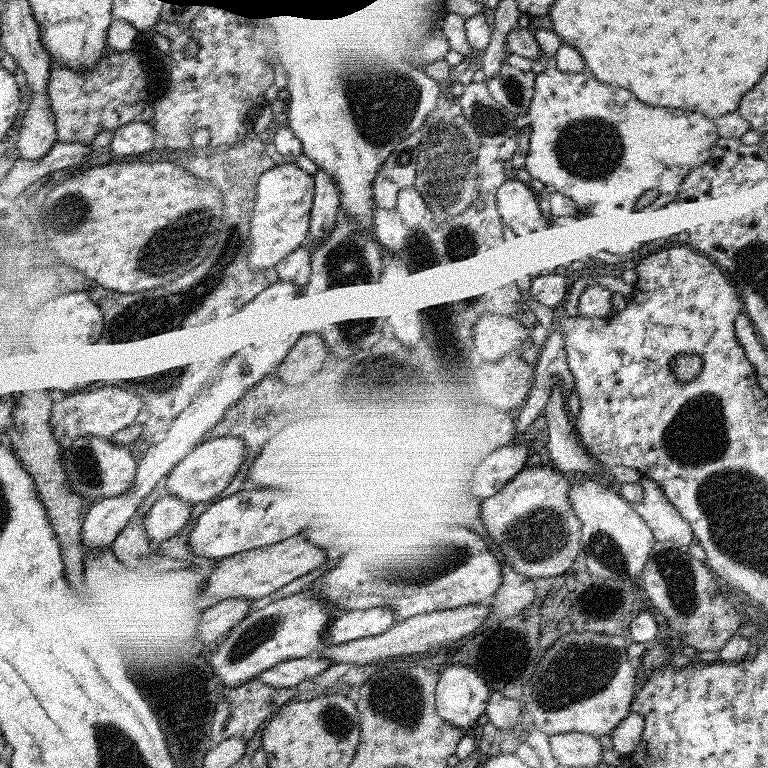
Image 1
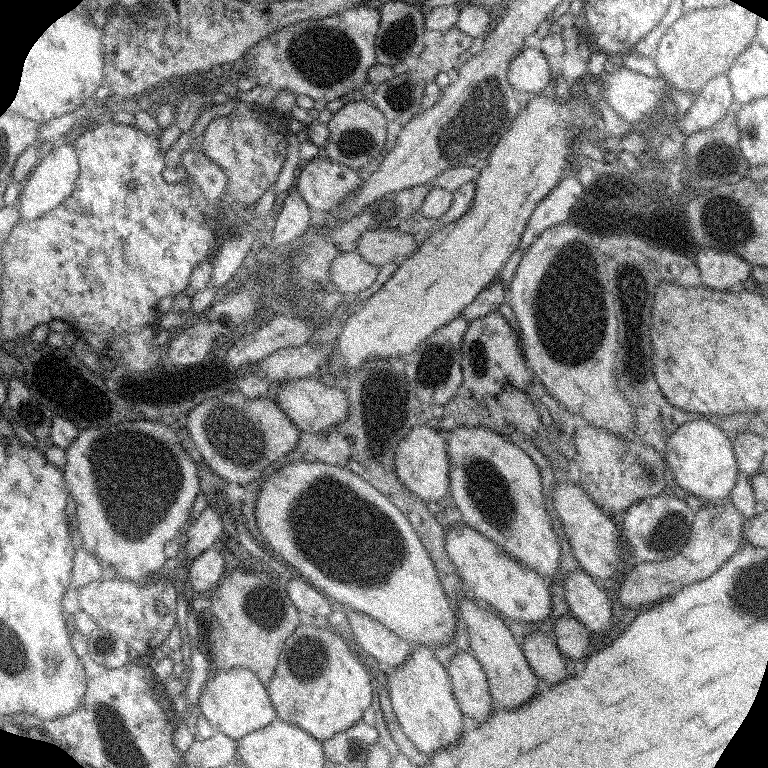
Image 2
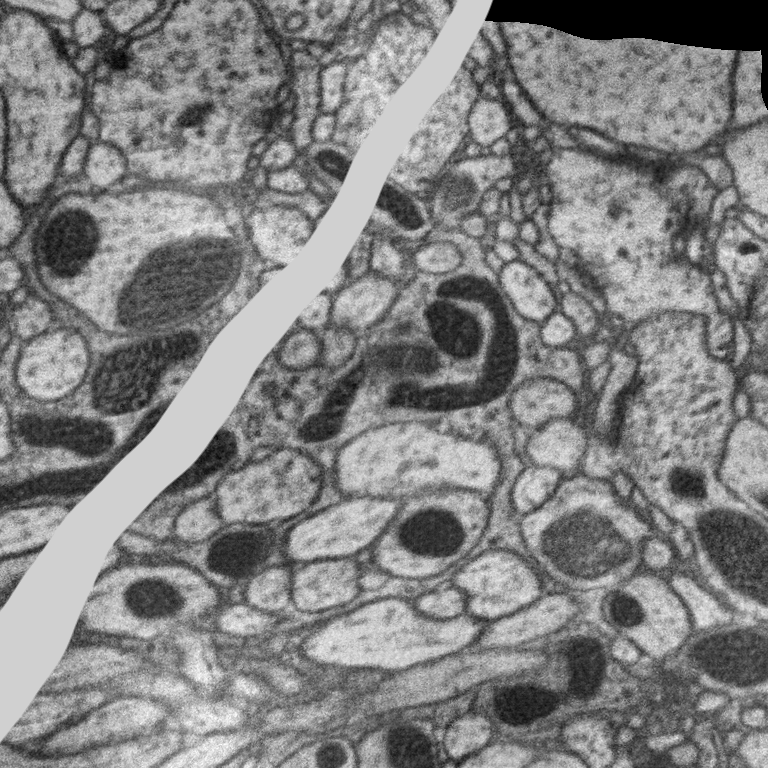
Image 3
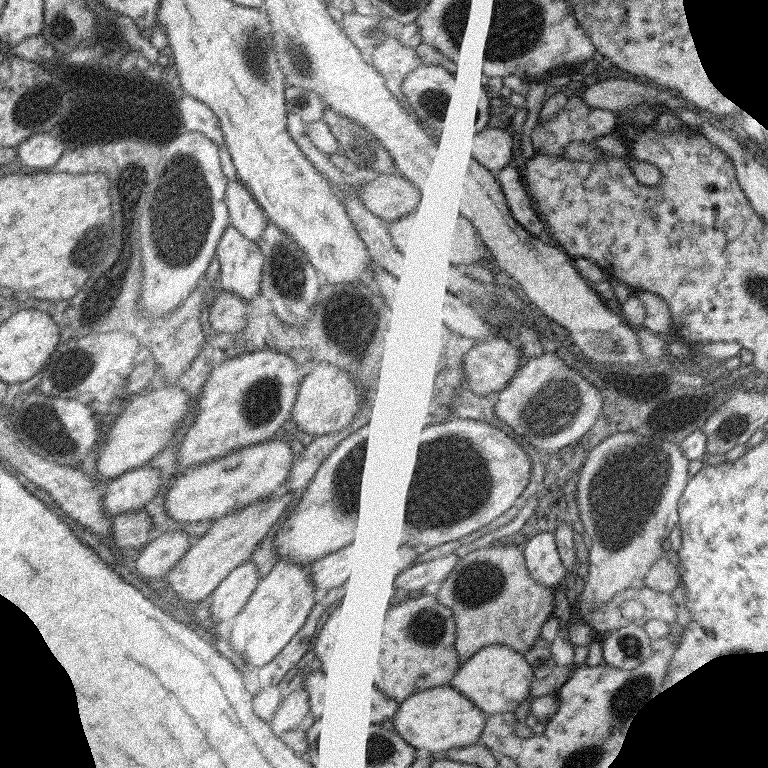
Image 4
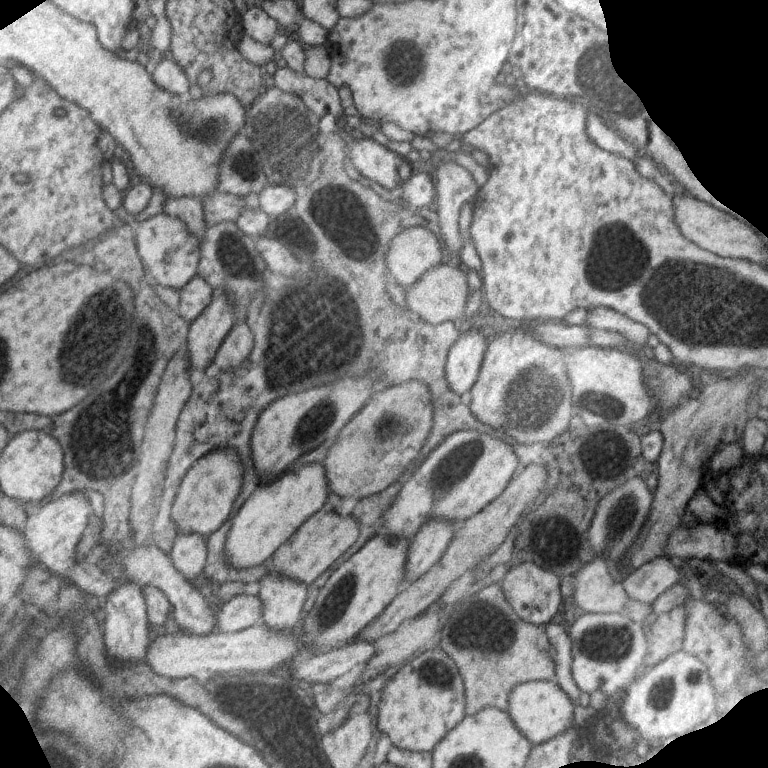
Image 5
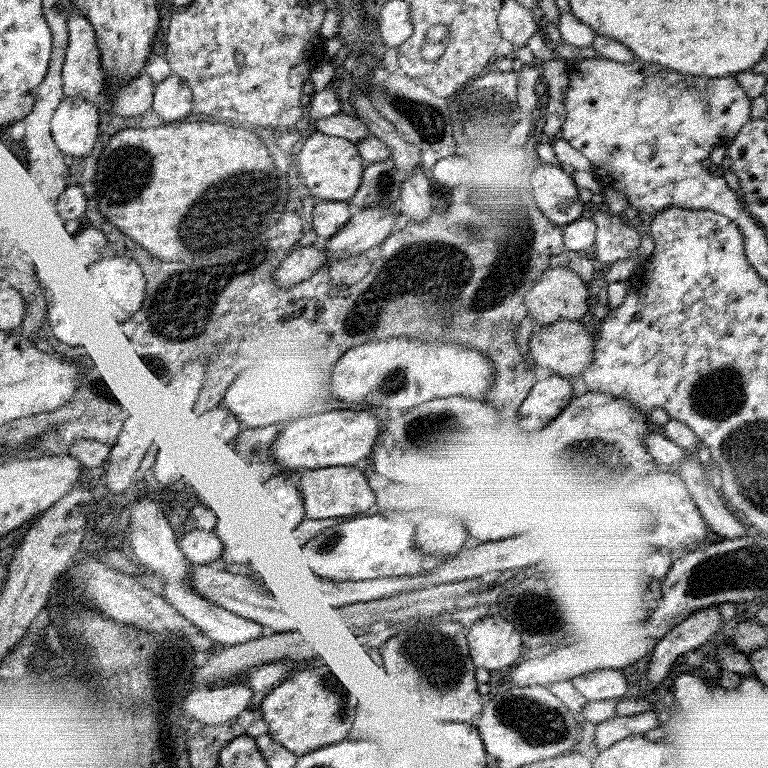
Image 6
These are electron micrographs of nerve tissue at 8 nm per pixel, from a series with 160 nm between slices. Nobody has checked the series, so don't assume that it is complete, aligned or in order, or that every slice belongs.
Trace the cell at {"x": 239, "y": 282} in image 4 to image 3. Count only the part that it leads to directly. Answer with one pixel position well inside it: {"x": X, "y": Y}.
{"x": 314, "y": 311}

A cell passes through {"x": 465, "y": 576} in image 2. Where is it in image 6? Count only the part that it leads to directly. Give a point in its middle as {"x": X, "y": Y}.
{"x": 344, "y": 438}

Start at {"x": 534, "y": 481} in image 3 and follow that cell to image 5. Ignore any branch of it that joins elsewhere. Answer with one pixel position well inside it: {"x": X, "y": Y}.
{"x": 467, "y": 355}

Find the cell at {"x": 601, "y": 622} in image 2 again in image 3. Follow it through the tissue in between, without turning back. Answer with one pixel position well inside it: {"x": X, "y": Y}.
{"x": 201, "y": 521}

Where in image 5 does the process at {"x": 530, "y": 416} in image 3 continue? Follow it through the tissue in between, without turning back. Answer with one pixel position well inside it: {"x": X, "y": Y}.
{"x": 413, "y": 253}

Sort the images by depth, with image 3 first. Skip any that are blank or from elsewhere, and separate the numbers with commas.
3, 6, 5, 1, 4, 2

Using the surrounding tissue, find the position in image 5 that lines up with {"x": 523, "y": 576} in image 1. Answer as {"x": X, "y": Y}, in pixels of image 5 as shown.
{"x": 524, "y": 458}

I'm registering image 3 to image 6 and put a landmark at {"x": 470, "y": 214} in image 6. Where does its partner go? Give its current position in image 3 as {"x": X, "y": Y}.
{"x": 442, "y": 307}

